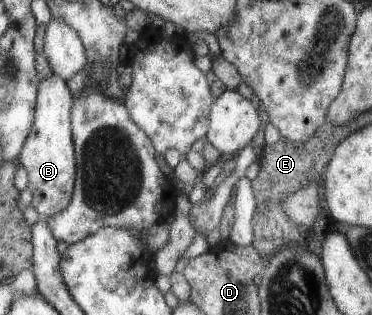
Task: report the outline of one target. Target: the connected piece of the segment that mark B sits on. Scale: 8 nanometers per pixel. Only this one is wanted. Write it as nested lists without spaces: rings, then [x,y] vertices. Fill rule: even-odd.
[[[51,70],[51,76],[41,82],[37,98],[35,125],[20,154],[20,162],[28,172],[27,188],[33,194],[33,208],[41,217],[50,218],[71,205],[77,179],[77,152],[72,128],[74,94],[68,81]]]

